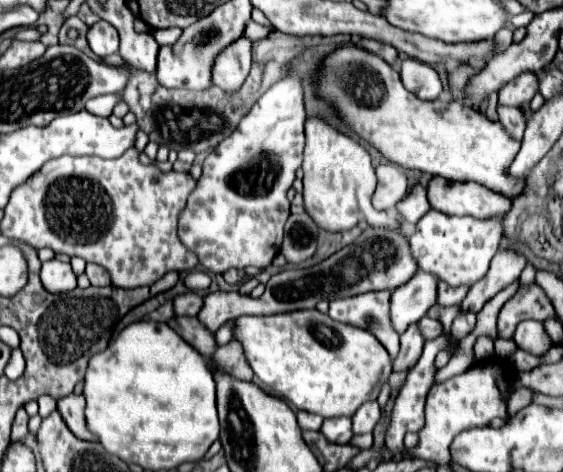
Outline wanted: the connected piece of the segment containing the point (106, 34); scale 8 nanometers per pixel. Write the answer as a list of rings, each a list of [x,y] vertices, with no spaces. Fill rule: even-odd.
[[[100,20],[94,26],[90,26],[86,38],[88,38],[88,44],[90,44],[92,52],[100,58],[118,52],[118,32],[106,20]]]

